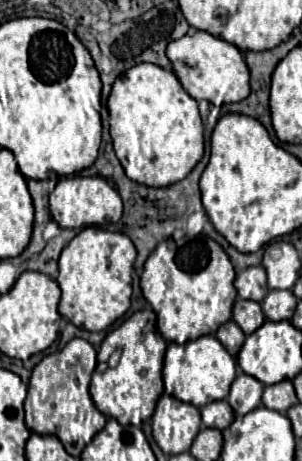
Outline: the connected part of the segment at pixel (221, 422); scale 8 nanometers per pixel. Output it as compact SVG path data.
M226 399L204 405L200 409L200 415L202 415L202 423L214 429L226 429L234 421L234 411Z

